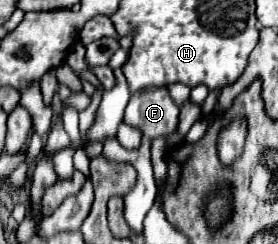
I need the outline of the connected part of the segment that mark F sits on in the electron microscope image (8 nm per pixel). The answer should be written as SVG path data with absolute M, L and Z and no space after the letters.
M145 88L131 96L123 122L139 128L145 138L167 138L177 130L179 108L167 88Z

